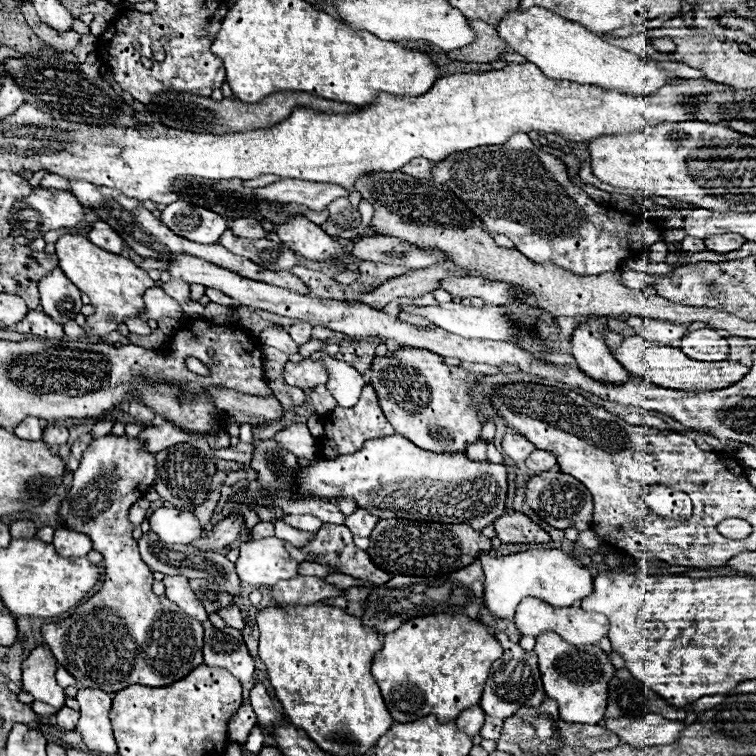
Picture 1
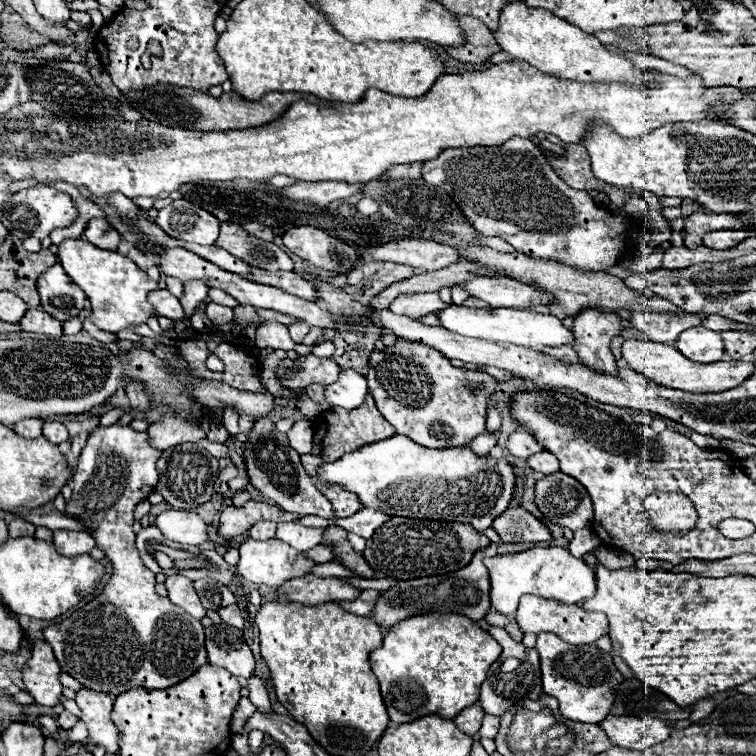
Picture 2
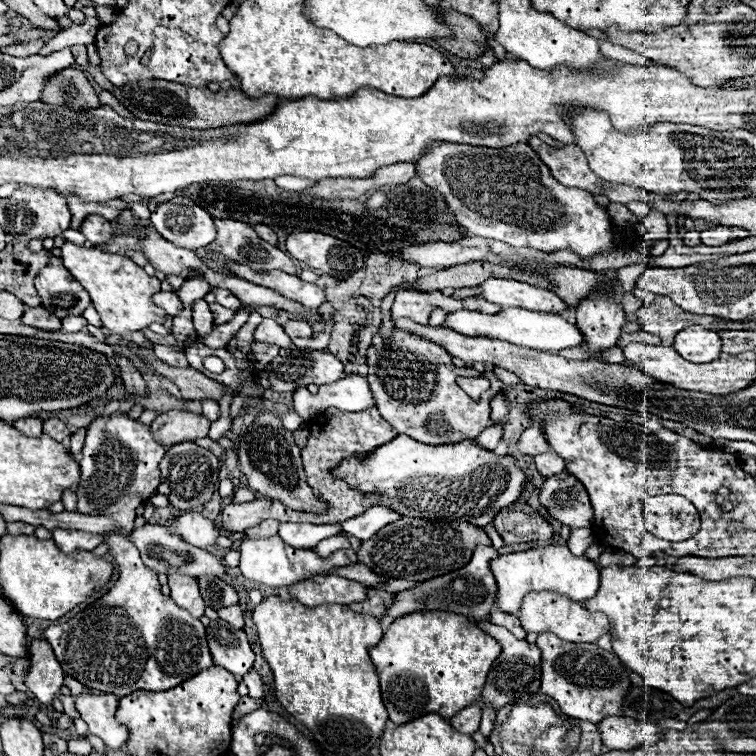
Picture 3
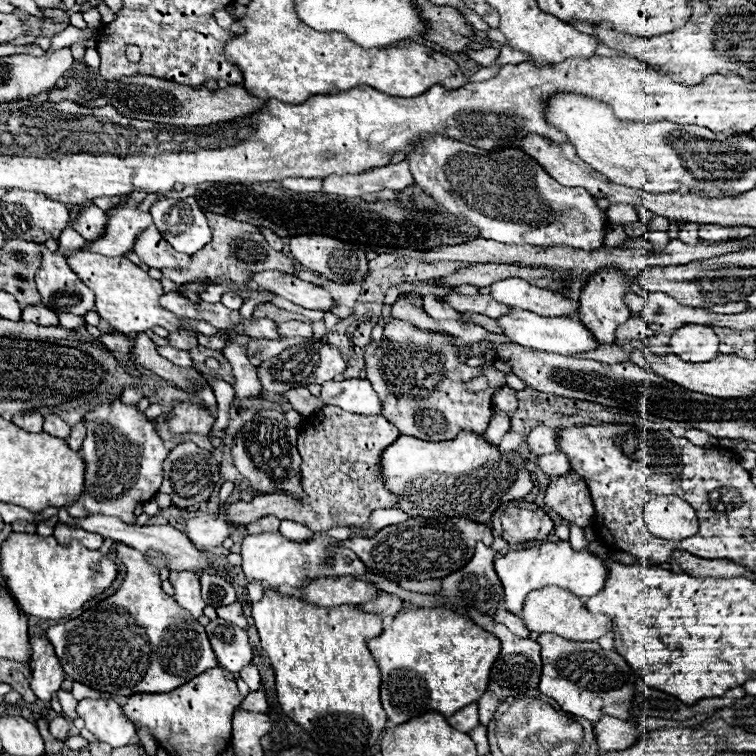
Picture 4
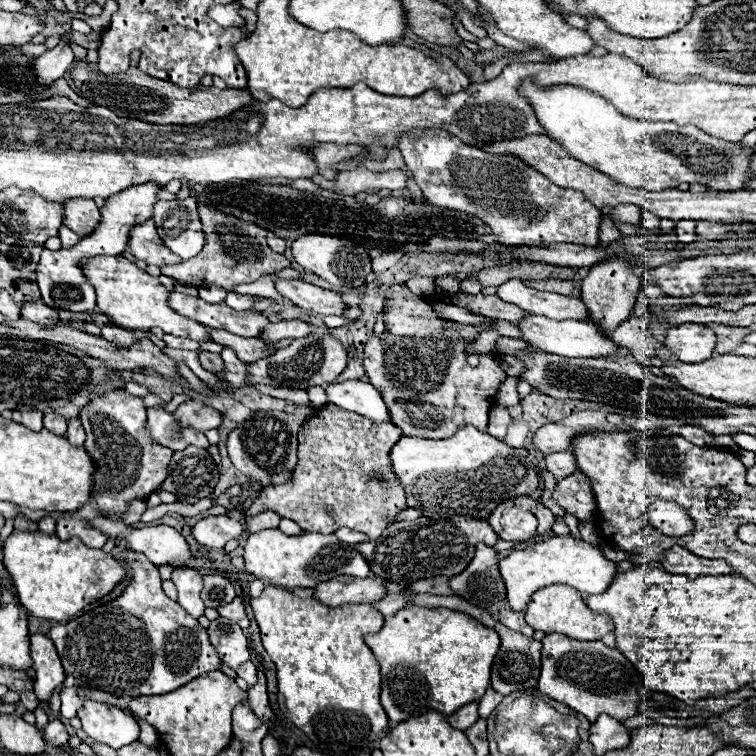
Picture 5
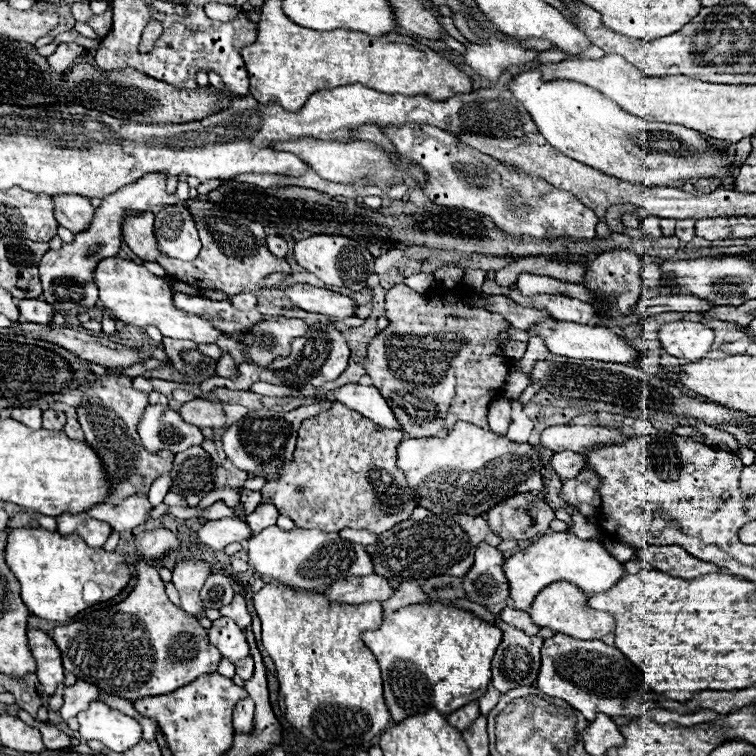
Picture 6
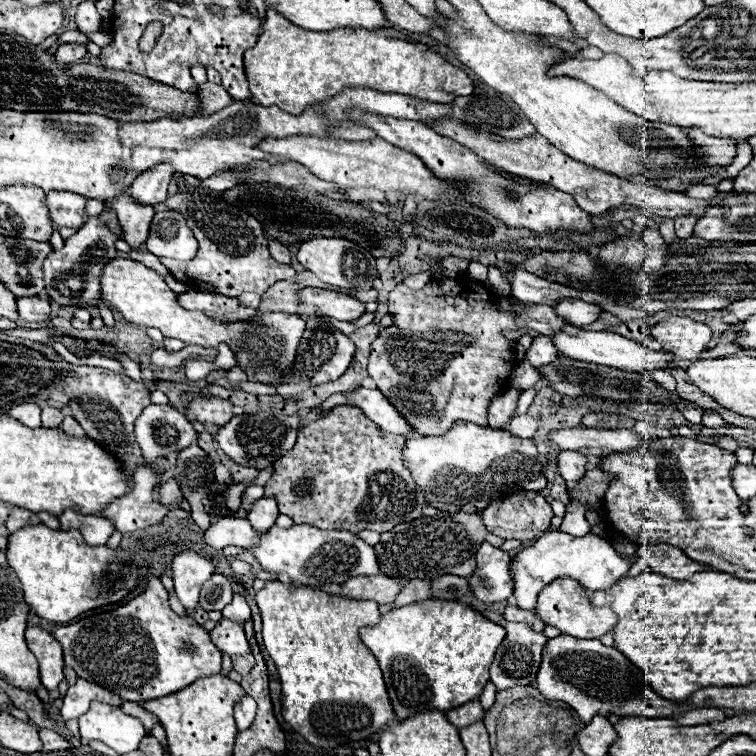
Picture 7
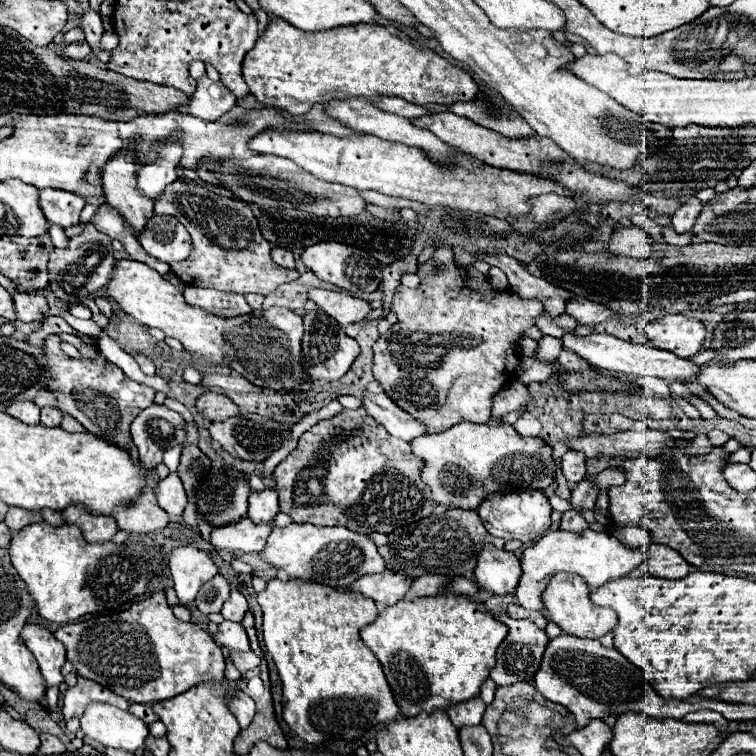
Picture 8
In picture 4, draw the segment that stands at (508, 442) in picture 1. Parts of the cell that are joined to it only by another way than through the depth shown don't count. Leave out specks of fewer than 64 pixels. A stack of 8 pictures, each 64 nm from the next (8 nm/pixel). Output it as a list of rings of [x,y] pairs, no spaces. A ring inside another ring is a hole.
[[[536,426],[530,434],[528,434],[528,446],[534,454],[542,456],[542,454],[550,454],[550,452],[556,452],[560,446],[558,446],[558,428],[552,428],[552,426]]]

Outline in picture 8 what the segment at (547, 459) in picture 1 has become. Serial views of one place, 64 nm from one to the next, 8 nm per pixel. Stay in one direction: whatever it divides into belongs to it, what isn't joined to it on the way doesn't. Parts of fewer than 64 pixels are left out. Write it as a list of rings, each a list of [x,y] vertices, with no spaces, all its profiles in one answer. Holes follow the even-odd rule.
[[[568,450],[564,456],[562,456],[562,472],[566,476],[568,482],[572,484],[578,484],[586,478],[586,464],[584,464],[586,456],[582,452],[576,452],[576,450]]]

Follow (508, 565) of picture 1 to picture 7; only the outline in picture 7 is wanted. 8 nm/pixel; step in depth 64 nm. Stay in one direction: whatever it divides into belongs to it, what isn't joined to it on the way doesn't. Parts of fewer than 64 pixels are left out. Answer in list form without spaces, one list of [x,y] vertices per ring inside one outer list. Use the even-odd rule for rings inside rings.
[[[560,530],[546,532],[532,546],[524,548],[512,562],[516,604],[524,610],[534,610],[536,598],[542,592],[542,588],[562,576],[572,576],[578,582],[584,582],[584,588],[590,592],[610,588],[614,582],[618,582],[622,576],[628,574],[628,570],[632,568],[632,564],[636,564],[636,560],[638,556],[622,556],[610,540],[600,538],[592,532],[582,538],[570,536]]]

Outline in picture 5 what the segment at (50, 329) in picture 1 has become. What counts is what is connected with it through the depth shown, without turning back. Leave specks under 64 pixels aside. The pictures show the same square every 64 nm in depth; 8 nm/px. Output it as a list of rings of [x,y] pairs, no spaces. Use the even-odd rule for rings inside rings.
[[[40,300],[22,304],[22,318],[30,320],[30,322],[36,322],[36,324],[46,324],[46,326],[58,324],[58,312],[50,310],[50,306],[46,306]]]

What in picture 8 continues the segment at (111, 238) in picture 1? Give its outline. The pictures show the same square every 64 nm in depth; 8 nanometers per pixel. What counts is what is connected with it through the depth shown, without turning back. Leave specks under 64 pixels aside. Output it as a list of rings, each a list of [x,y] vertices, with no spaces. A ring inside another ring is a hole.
[[[48,188],[48,190],[40,190],[38,204],[44,212],[44,218],[50,224],[58,224],[64,228],[80,224],[80,212],[84,208],[82,196]]]

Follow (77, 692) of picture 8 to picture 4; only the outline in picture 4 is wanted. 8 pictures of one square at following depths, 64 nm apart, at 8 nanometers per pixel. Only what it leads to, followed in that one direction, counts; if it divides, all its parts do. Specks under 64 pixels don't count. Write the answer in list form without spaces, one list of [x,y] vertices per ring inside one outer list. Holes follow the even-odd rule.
[[[58,690],[58,698],[60,698],[60,704],[62,704],[62,714],[70,720],[78,718],[76,714],[76,708],[78,708],[78,700],[72,696],[72,692],[66,692],[66,690]]]

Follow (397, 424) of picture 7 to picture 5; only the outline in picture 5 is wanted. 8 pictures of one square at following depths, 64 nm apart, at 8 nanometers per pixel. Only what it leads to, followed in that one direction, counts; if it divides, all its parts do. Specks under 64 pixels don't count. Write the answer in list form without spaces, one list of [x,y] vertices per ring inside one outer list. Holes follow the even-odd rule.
[[[346,380],[342,384],[326,386],[328,402],[342,406],[344,410],[364,414],[374,422],[390,422],[388,408],[372,384],[360,380]]]

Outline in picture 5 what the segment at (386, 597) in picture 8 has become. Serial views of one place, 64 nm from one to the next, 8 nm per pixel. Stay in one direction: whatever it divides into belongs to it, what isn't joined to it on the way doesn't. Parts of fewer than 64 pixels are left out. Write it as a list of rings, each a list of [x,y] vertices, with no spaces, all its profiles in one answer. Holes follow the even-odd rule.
[[[336,578],[330,582],[320,582],[314,588],[314,598],[326,606],[342,604],[372,604],[386,596],[386,582],[382,578]]]

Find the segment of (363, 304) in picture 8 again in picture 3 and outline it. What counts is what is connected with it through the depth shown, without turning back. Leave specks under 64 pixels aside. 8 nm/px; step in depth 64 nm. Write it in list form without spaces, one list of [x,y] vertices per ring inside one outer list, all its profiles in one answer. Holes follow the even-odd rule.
[[[218,256],[218,260],[224,262],[236,276],[240,276],[240,278],[252,282],[252,284],[276,290],[278,294],[302,304],[304,308],[320,308],[326,302],[324,288],[320,288],[316,284],[310,284],[310,282],[304,282],[298,276],[292,276],[292,274],[286,274],[286,272],[280,272],[280,270],[254,272],[246,266],[236,266],[236,262],[230,262],[222,256]]]

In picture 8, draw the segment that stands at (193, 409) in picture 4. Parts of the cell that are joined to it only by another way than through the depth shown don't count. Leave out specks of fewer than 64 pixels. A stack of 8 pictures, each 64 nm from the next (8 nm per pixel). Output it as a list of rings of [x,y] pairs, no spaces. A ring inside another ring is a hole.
[[[206,392],[196,400],[196,408],[202,414],[202,418],[214,422],[214,420],[226,420],[232,416],[238,416],[238,406],[222,394]]]

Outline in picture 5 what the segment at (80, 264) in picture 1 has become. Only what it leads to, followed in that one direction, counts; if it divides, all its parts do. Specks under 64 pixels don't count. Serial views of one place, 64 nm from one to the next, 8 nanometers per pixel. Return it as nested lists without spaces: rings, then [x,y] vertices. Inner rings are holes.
[[[94,256],[82,264],[86,280],[96,286],[98,308],[106,314],[114,324],[128,330],[148,330],[152,326],[162,328],[164,334],[172,334],[178,338],[190,338],[196,342],[210,340],[208,328],[194,318],[186,318],[168,306],[170,292],[162,286],[156,276],[150,276],[146,270],[138,268],[134,262],[122,256]]]

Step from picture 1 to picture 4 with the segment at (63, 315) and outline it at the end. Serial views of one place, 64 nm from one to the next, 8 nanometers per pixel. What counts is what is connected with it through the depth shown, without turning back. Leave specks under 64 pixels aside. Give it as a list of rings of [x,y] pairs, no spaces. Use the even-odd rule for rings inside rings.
[[[48,248],[42,250],[42,266],[36,272],[36,286],[38,292],[42,294],[42,304],[52,308],[54,312],[72,312],[78,316],[84,316],[86,312],[94,310],[94,292],[76,276],[74,270],[70,270],[66,262],[66,252],[52,252]]]

